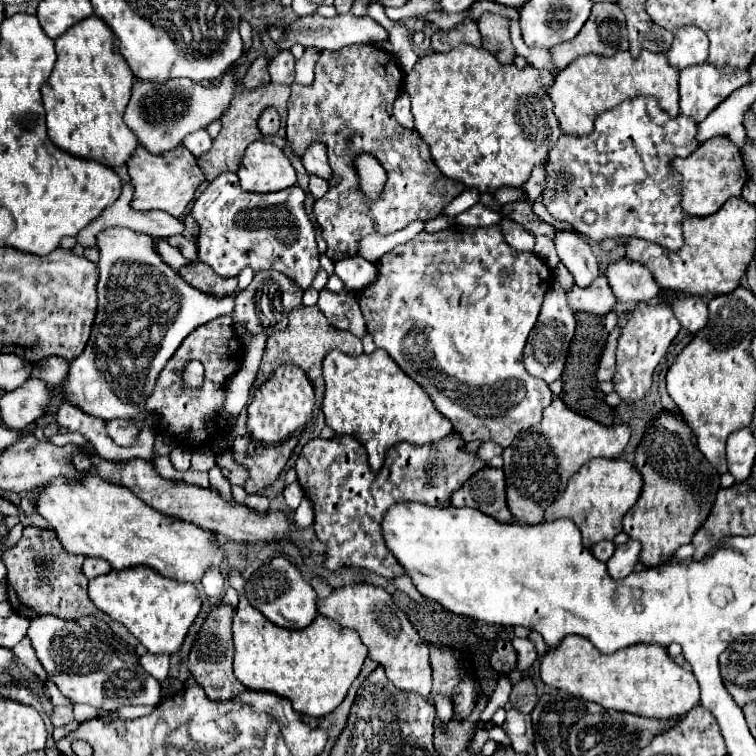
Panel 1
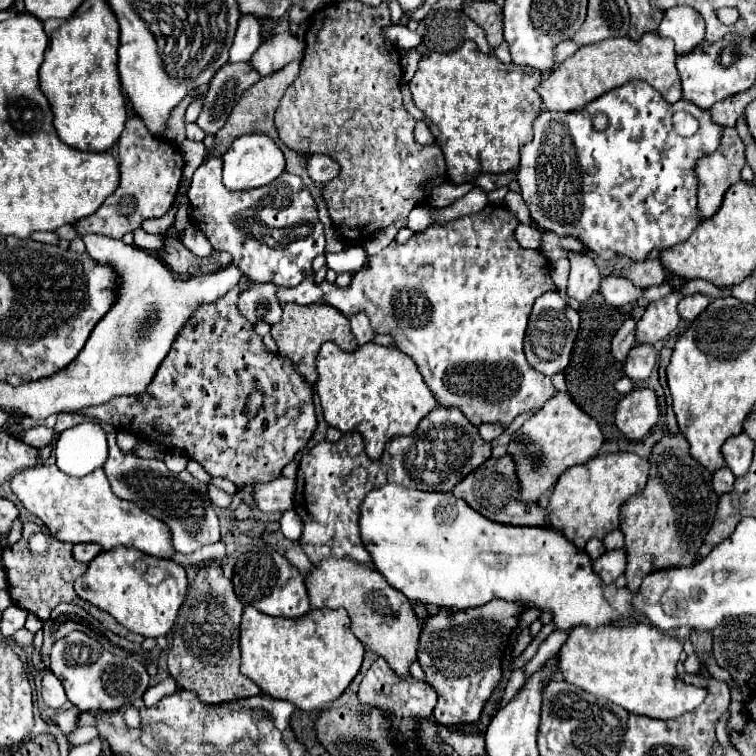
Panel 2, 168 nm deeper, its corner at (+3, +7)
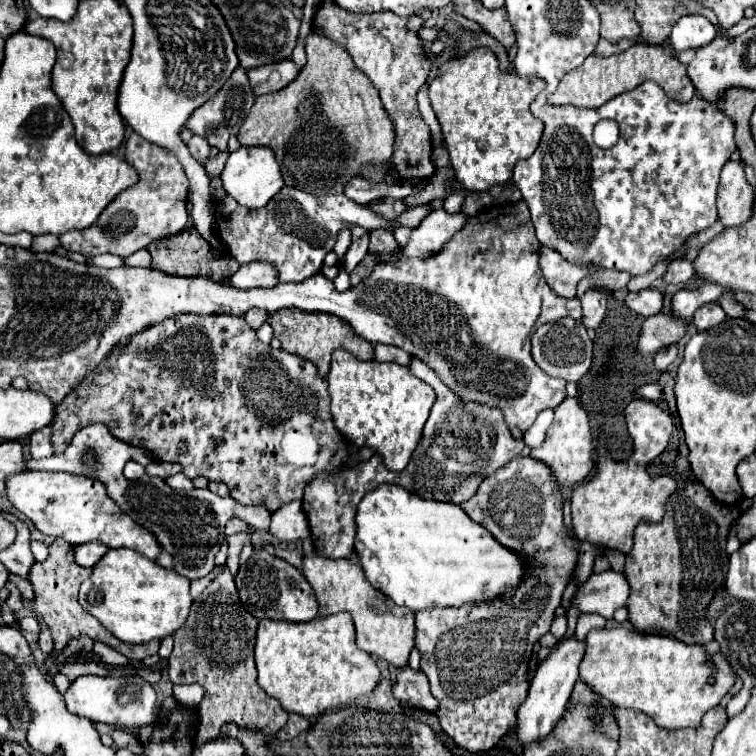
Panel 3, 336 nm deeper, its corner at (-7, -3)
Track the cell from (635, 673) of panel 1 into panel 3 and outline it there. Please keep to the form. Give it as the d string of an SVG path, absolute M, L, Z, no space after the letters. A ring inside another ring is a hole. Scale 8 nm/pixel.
M617 626L591 630L585 642L587 652L579 668L581 680L613 706L639 710L667 730L699 726L703 714L717 706L735 684L735 674L720 651L708 654L705 646L685 644L671 636L639 634ZM711 674L715 676L713 684L709 682Z

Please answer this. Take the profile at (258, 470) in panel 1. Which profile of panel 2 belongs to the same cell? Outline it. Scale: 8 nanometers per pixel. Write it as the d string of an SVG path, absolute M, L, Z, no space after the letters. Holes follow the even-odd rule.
M239 286L229 290L223 298L211 304L203 304L191 320L177 334L169 354L161 362L147 392L137 396L121 396L109 400L109 404L85 408L83 414L101 422L107 422L119 430L135 434L139 440L155 440L167 448L177 448L191 460L205 466L211 476L221 476L235 482L237 488L271 482L281 476L281 470L293 460L293 456L307 444L317 428L313 408L313 388L303 382L293 364L281 356L273 356L263 348L261 338L253 332L253 324L247 322L239 308ZM259 388L265 396L261 410L255 418L249 418L243 408L249 392Z

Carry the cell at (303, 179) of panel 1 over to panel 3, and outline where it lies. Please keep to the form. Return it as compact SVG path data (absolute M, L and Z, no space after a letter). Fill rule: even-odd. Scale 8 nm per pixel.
M311 32L305 40L305 52L307 64L303 72L283 90L255 98L255 104L247 114L237 138L241 146L271 148L279 162L285 186L299 188L309 194L343 194L343 186L351 178L361 176L363 170L367 170L369 166L377 168L389 166L389 158L393 158L395 150L393 122L381 106L379 92L375 90L371 80L361 70L357 70L345 46L325 36L319 36L317 32ZM307 98L315 98L315 112L309 116L309 120L303 120L297 108Z

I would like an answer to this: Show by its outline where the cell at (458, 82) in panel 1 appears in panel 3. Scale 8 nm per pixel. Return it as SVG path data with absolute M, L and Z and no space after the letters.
M487 48L469 50L461 58L451 58L443 66L439 66L435 80L429 86L431 106L437 114L437 120L443 128L445 146L451 156L451 166L455 170L455 178L467 190L489 190L491 186L509 182L513 168L519 160L529 158L543 134L543 122L535 118L529 110L529 104L535 96L545 88L545 82L539 78L523 78L513 74L503 74L497 66L497 58Z

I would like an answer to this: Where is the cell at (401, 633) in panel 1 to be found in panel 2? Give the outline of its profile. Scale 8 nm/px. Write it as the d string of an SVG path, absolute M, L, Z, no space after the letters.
M327 558L313 566L311 576L305 580L311 608L345 608L351 618L353 634L373 652L387 660L399 678L409 678L409 668L417 662L419 648L419 620L405 594L397 592L377 570L355 560Z

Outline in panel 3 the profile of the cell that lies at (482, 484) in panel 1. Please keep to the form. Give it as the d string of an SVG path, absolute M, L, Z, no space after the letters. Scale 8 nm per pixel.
M517 456L499 472L489 474L481 482L475 496L463 502L461 508L473 522L487 528L497 542L525 556L523 560L529 564L527 576L519 584L519 590L515 590L515 594L507 594L507 598L499 598L499 602L415 612L415 646L421 652L421 670L429 678L431 694L439 700L435 714L441 728L455 740L457 746L469 752L485 752L499 746L501 738L515 730L515 714L525 702L529 690L527 672L533 646L551 630L551 620L561 604L563 590L577 566L579 538L575 534L567 534L563 524L563 496L549 466L531 456Z

